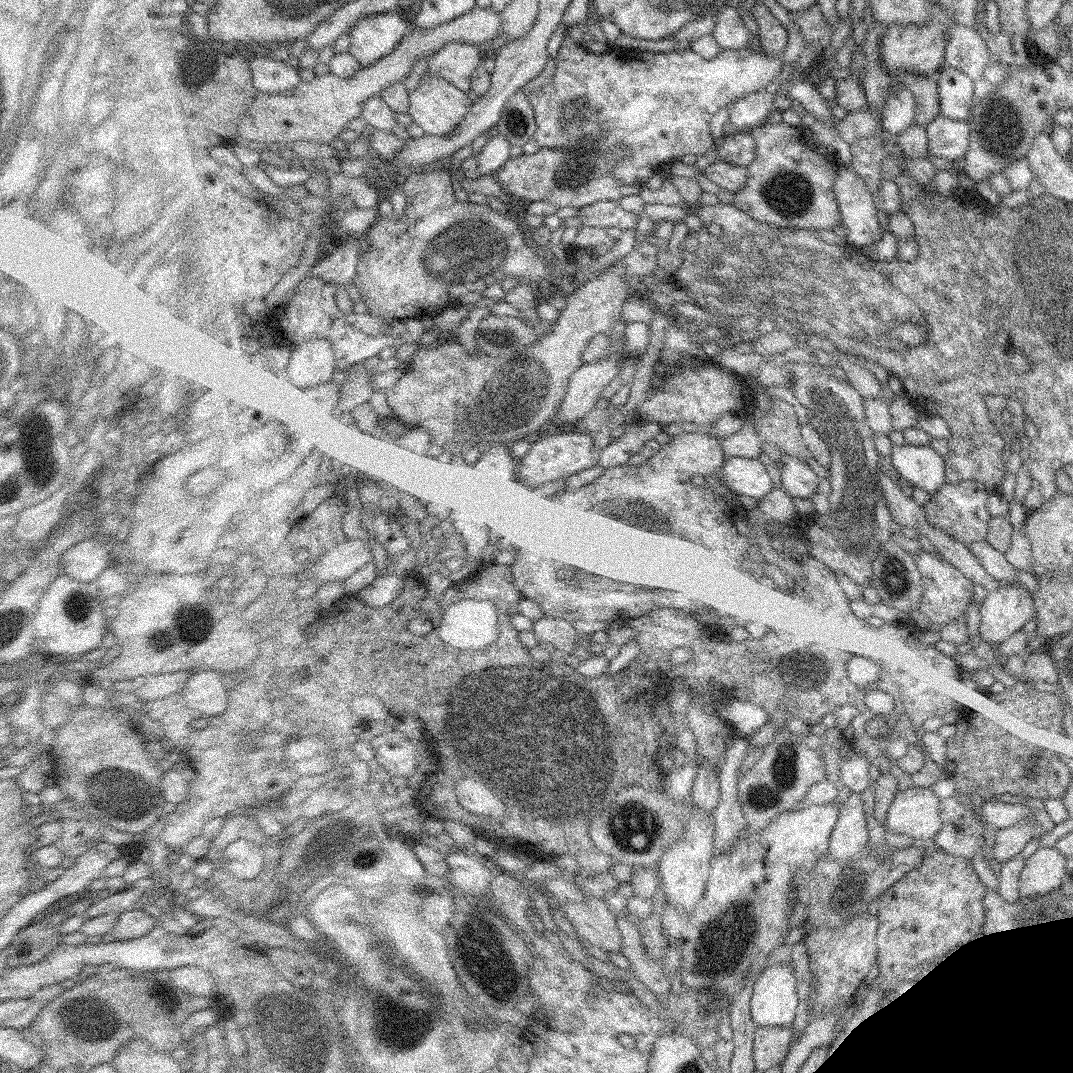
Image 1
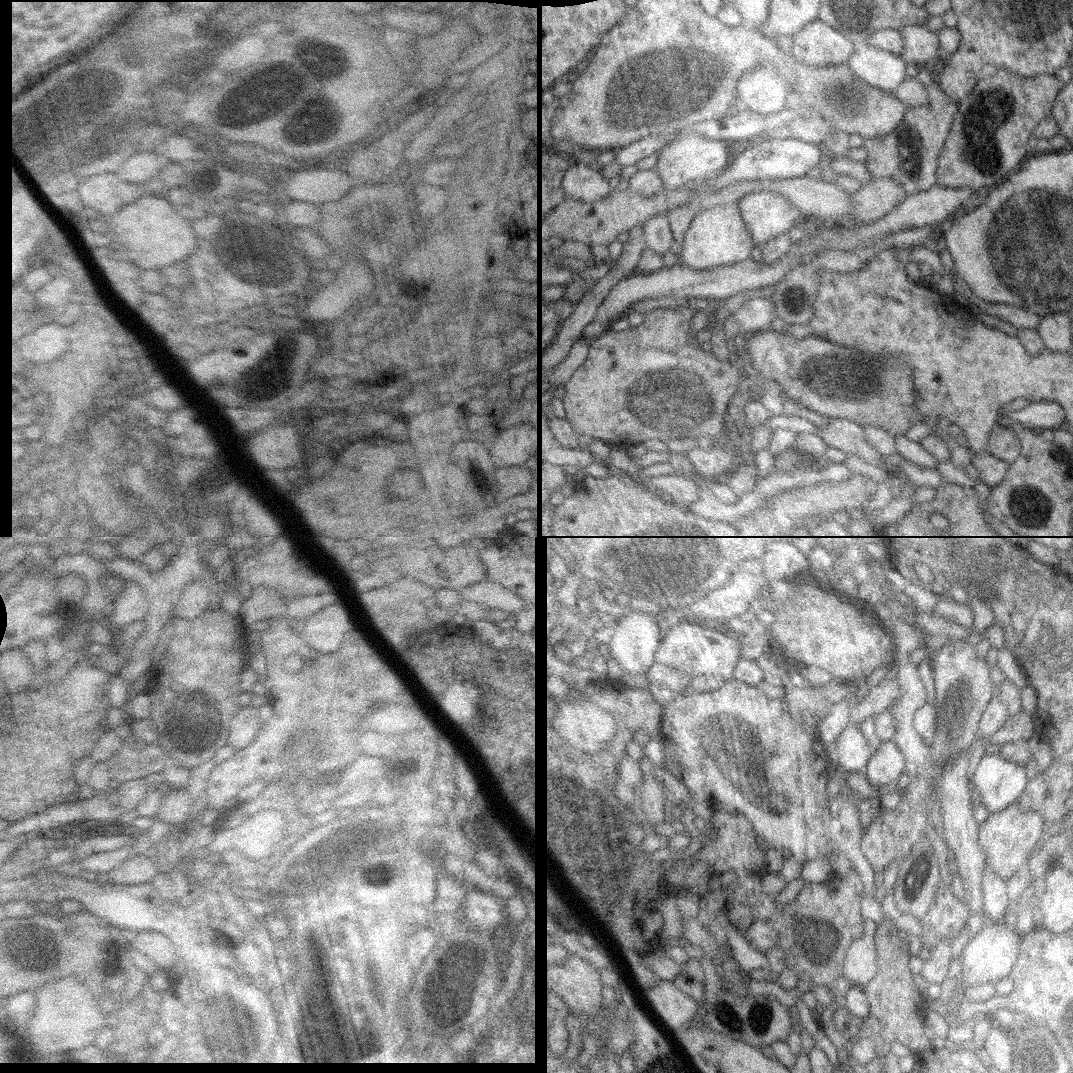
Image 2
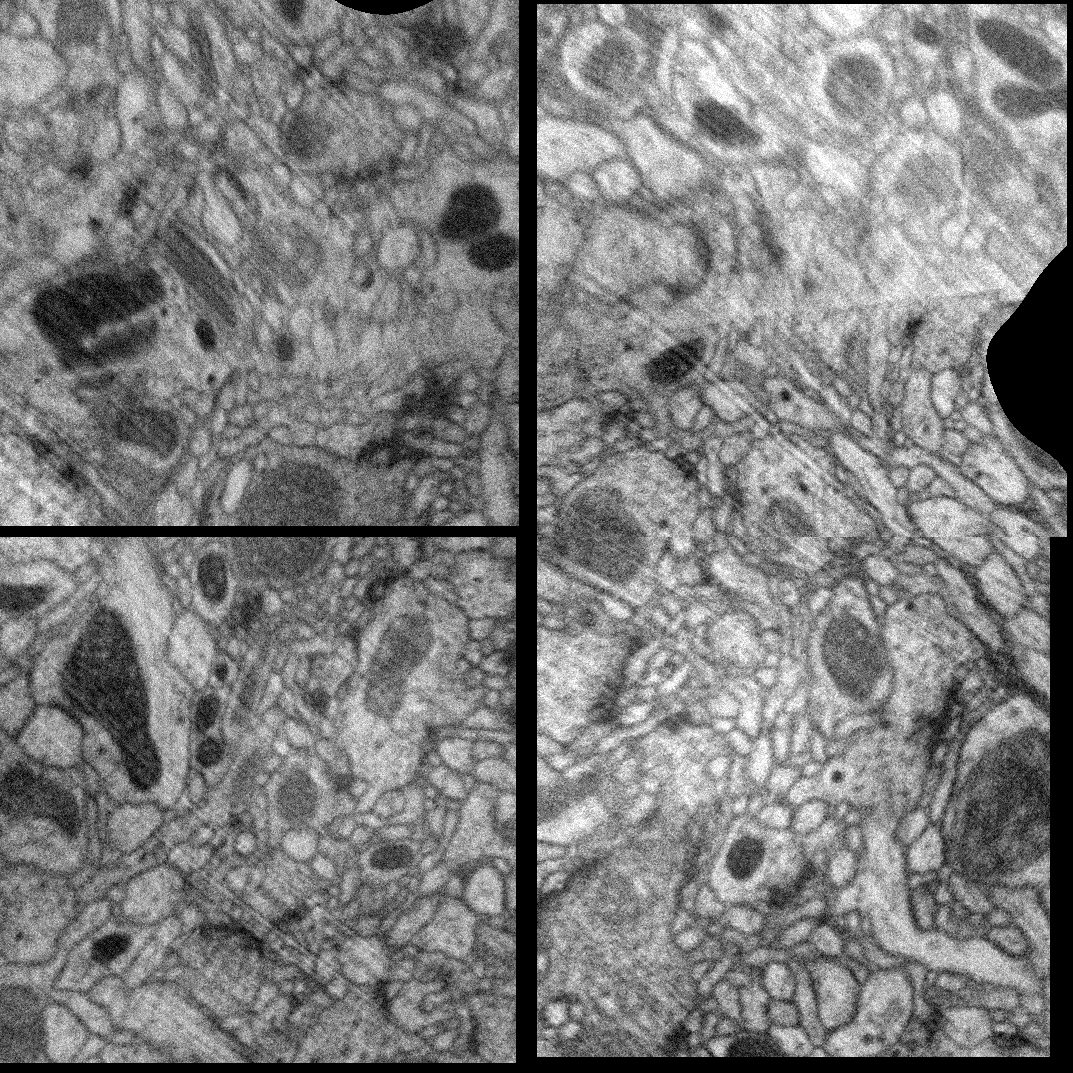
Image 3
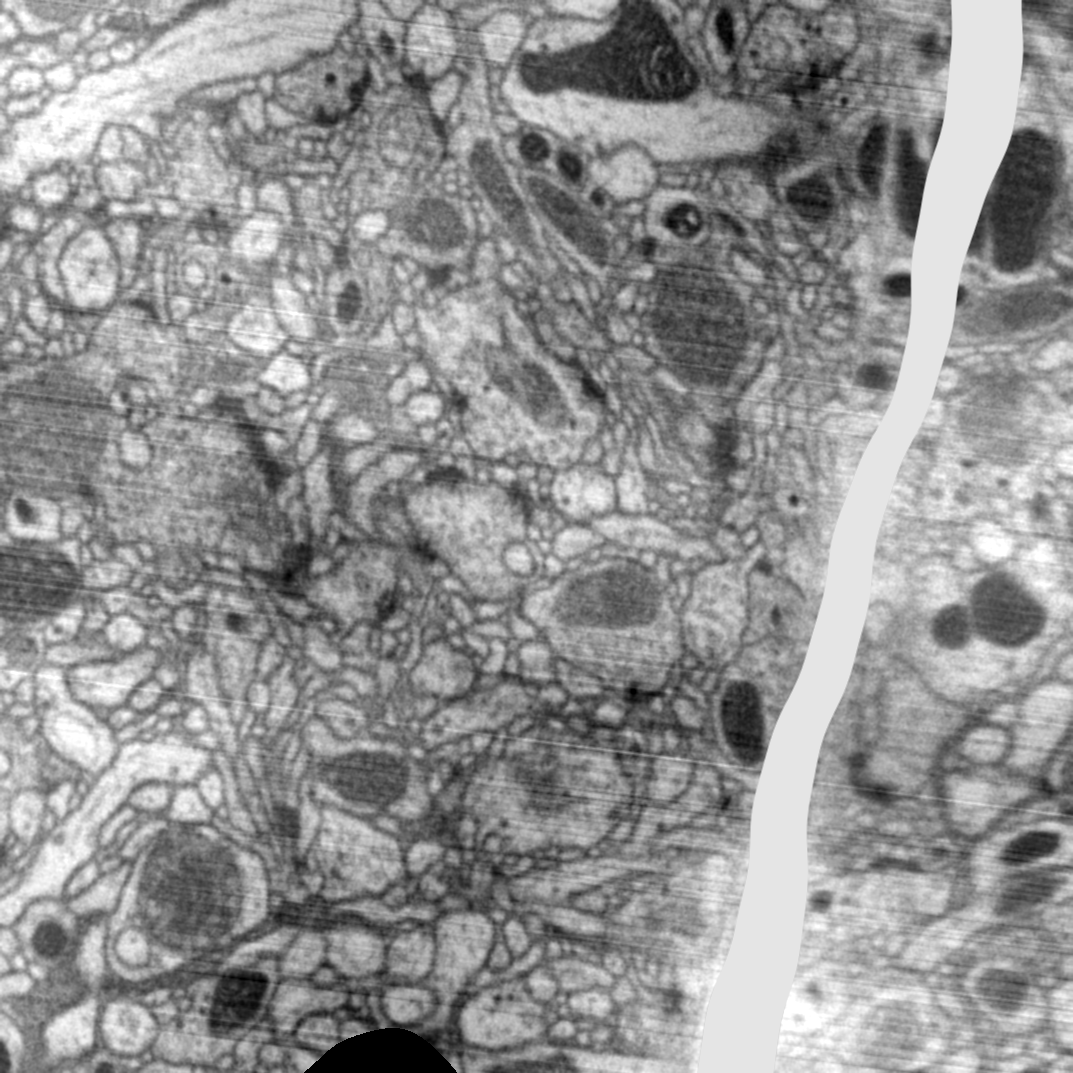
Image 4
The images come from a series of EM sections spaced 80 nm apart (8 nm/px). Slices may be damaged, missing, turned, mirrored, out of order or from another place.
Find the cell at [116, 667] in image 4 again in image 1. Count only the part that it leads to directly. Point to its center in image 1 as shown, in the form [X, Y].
[920, 48]

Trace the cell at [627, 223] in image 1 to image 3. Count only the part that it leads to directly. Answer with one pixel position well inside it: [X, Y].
[788, 672]

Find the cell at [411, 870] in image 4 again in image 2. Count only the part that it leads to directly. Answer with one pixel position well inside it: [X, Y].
[756, 315]

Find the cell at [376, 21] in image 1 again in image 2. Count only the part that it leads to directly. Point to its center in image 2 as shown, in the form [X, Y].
[688, 160]

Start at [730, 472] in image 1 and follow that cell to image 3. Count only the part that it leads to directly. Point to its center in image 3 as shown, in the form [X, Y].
[454, 752]

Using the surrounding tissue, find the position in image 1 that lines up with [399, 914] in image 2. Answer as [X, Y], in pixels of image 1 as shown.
[401, 888]

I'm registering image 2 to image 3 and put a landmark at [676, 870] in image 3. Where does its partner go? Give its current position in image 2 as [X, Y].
[1043, 579]

